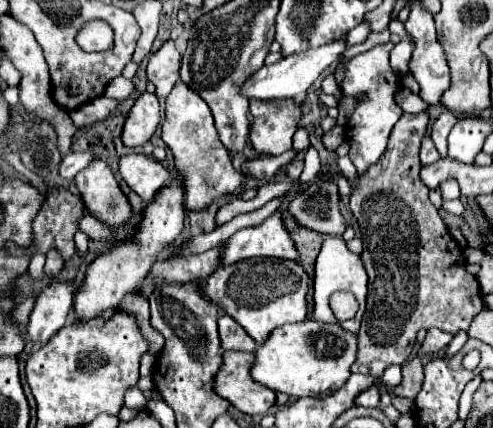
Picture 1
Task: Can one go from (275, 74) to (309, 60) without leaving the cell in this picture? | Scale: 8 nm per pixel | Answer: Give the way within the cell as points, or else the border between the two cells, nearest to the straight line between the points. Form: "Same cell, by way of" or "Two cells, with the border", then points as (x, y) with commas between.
Same cell, by way of (304, 65)

